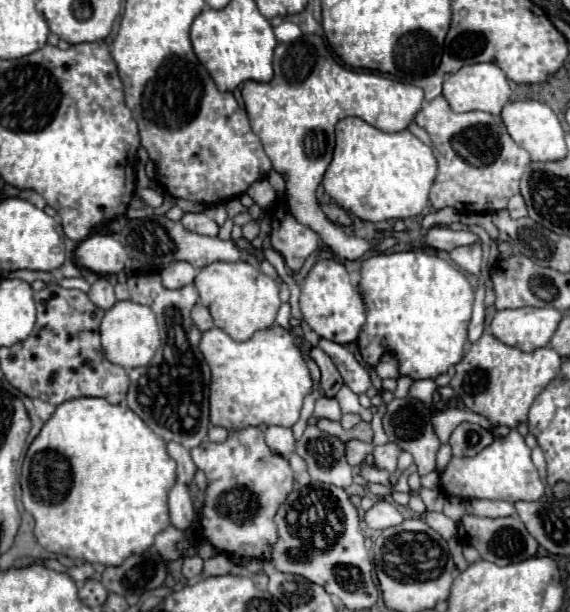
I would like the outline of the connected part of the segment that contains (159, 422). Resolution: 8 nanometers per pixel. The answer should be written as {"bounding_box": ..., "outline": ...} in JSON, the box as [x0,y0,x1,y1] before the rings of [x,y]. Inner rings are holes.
{"bounding_box":[128,273,210,449],"outline":[[[148,273],[136,279],[136,285],[132,287],[132,301],[148,305],[154,311],[162,345],[146,367],[136,367],[130,371],[128,407],[164,441],[176,441],[186,449],[192,449],[206,441],[206,431],[210,427],[210,369],[198,349],[202,333],[190,317],[192,307],[198,303],[198,291],[194,285],[170,291],[160,283],[158,273]]]}

